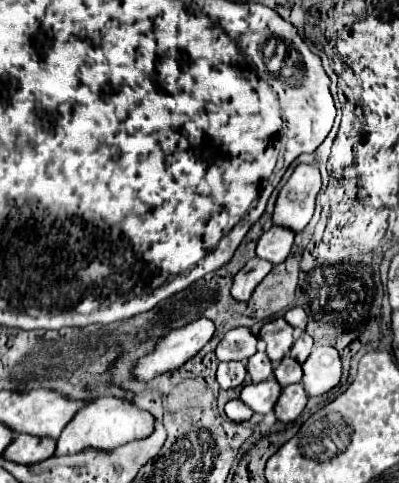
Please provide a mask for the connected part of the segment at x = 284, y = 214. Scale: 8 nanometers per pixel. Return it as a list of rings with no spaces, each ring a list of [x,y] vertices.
[[[300,164],[278,194],[272,216],[274,226],[290,228],[294,234],[302,232],[314,214],[314,200],[320,188],[322,178],[318,168]]]

